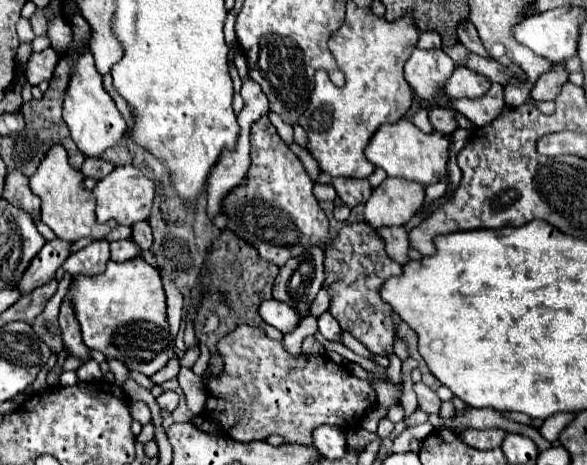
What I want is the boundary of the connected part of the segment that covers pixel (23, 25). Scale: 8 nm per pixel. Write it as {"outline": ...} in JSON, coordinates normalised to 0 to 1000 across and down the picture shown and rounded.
{"outline":[[[34,39],[31,52],[27,52],[27,65],[31,65],[31,77],[34,77],[37,90],[55,90],[58,69],[55,69],[55,56],[51,56],[48,39]]]}

